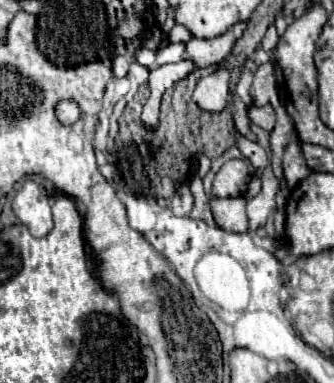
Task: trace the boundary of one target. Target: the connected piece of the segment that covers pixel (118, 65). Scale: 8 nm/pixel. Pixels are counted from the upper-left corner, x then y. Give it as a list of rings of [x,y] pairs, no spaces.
[[[115,55],[113,57],[113,75],[115,77],[125,77],[129,69],[129,61],[123,55]]]

